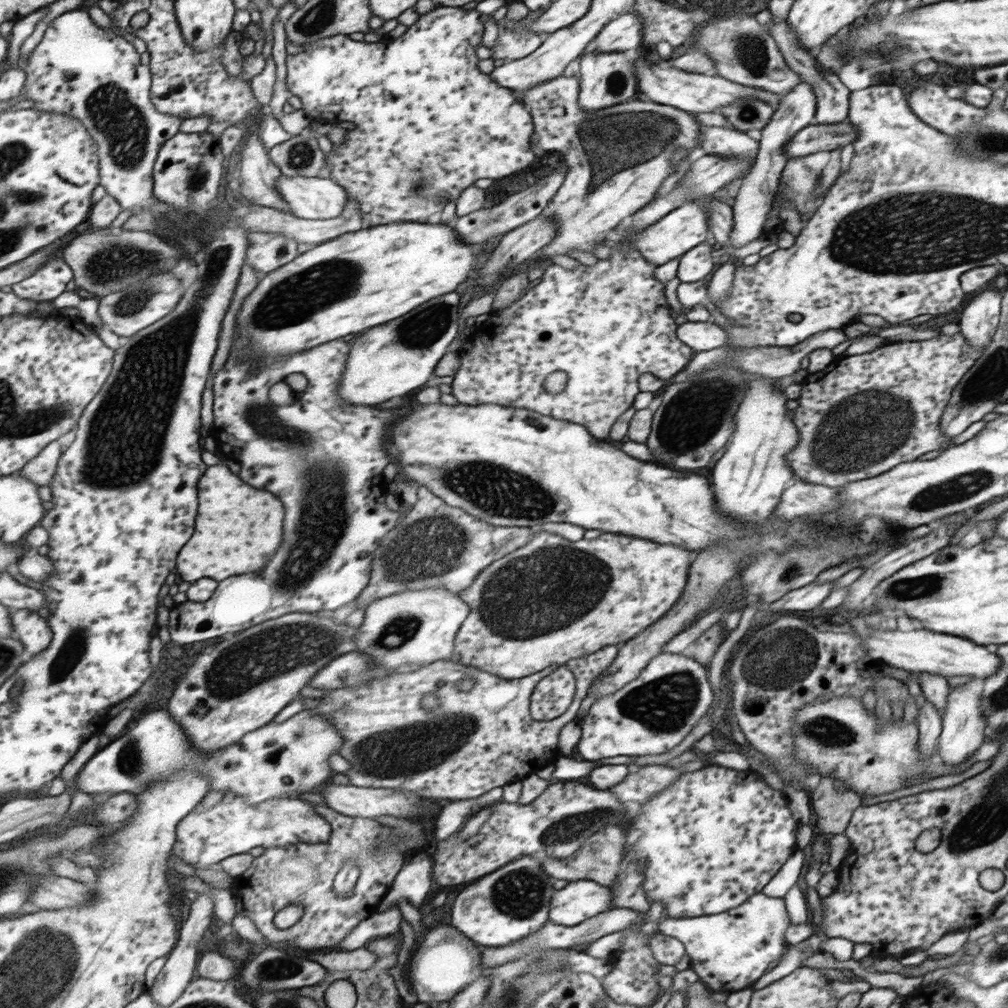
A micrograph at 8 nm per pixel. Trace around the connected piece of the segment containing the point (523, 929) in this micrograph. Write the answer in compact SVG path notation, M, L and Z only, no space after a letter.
M526 855L514 859L460 890L453 904L450 924L478 946L506 947L516 940L519 942L519 940L525 938L526 934L534 934L534 931L541 930L542 926L545 926L549 920L554 888L550 884L548 875L549 873L542 870L542 866L540 866L540 856Z

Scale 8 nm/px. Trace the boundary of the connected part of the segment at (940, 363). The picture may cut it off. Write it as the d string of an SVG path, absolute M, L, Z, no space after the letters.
M941 332L938 336L922 340L922 342L898 342L898 344L890 344L890 346L882 346L870 354L860 354L838 358L832 361L824 370L820 372L809 373L802 382L802 390L800 398L798 398L798 407L794 409L794 421L801 434L801 440L793 452L789 454L789 465L794 464L794 472L800 481L813 485L824 485L830 488L844 487L848 483L859 481L862 479L872 478L882 473L888 472L897 464L912 462L918 459L922 454L926 454L931 450L940 450L940 448L948 448L950 438L946 438L940 432L940 417L944 412L944 407L948 404L948 398L954 390L954 386L962 380L962 377L968 372L970 367L982 356L984 349L980 347L972 347L966 337L960 333L952 334L952 336L943 335Z

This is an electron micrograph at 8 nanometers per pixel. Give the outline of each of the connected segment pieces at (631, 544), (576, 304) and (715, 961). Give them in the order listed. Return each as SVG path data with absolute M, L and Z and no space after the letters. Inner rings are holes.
M542 531L542 534L538 534L530 540L528 546L524 546L524 548L512 552L510 556L504 556L502 560L492 563L492 566L482 571L474 583L459 595L459 598L464 600L471 610L464 625L457 632L452 661L482 672L493 673L494 676L504 679L517 679L544 671L546 667L554 664L562 666L569 663L570 660L582 659L610 645L622 645L630 639L637 638L638 634L646 630L646 627L656 623L681 598L688 583L689 569L692 566L690 565L692 553L684 547L659 544L652 540L642 540L634 536L622 536L622 534L602 534L595 540L582 539L578 542L570 542L562 536Z
M704 155L690 164L683 178L666 196L652 200L652 203L648 203L637 214L614 228L612 236L620 241L620 246L611 248L609 259L598 259L593 266L580 263L574 270L550 265L544 271L540 283L522 295L522 299L518 299L518 302L502 312L488 314L488 319L478 323L467 334L464 349L458 350L460 369L456 371L451 383L451 394L458 403L490 403L534 409L542 415L583 424L598 439L608 438L616 418L632 406L638 392L638 378L642 374L650 373L669 381L674 375L680 374L694 356L690 346L676 336L678 324L674 322L670 304L664 296L664 283L654 278L654 270L658 265L650 263L642 256L634 241L628 239L630 232L636 234L646 230L680 204L690 201L690 198L713 195L728 183L744 176L748 165L748 158ZM558 370L568 373L566 390L560 394L550 394L544 388L544 380L550 372Z
M756 893L746 899L740 907L730 911L695 917L667 917L659 923L656 933L663 939L668 936L678 938L685 946L690 968L698 974L699 982L709 985L710 990L714 992L728 993L751 986L770 969L772 961L784 953L787 946L784 933L790 924L790 916L783 897Z

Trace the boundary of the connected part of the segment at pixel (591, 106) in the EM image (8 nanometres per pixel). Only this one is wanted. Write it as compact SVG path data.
M624 52L586 53L581 56L581 108L597 112L626 103L636 94L636 60L630 61Z

